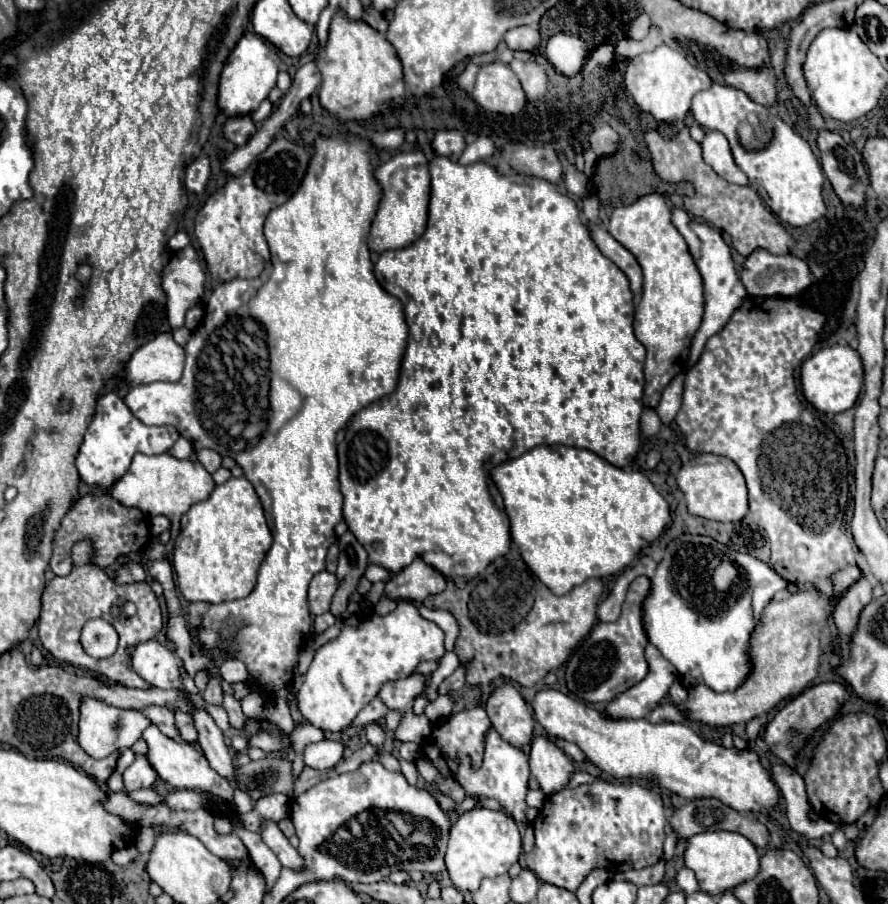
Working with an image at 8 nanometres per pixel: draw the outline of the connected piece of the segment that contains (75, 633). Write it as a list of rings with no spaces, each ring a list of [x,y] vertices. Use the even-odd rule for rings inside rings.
[[[91,538],[79,540],[73,546],[71,558],[73,568],[67,576],[55,576],[43,590],[41,598],[41,618],[39,618],[39,640],[43,648],[59,662],[67,662],[73,666],[81,666],[93,670],[111,682],[119,682],[121,686],[149,690],[151,684],[143,682],[131,668],[131,652],[139,642],[155,638],[163,626],[161,606],[151,590],[149,582],[131,582],[131,584],[117,584],[103,568],[99,568],[91,558],[95,554],[95,546]],[[127,604],[135,606],[135,614],[127,614]],[[89,618],[103,618],[111,622],[119,634],[119,648],[113,656],[105,660],[95,660],[79,646],[79,634],[83,624]]]

